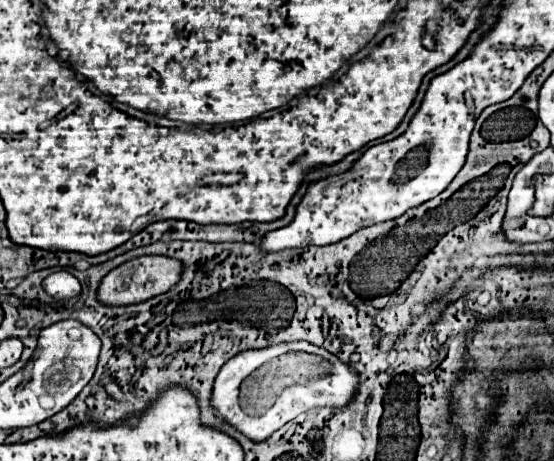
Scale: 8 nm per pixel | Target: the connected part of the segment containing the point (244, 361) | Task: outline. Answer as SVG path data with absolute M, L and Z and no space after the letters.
M295 341L295 343L281 343L271 345L267 349L251 349L235 355L229 359L213 385L211 393L211 407L215 411L215 417L223 419L237 431L241 431L251 441L267 441L281 425L295 419L299 413L315 409L315 407L345 407L351 401L351 395L357 389L357 375L341 363L333 353L325 351L323 347L315 347L307 341Z

